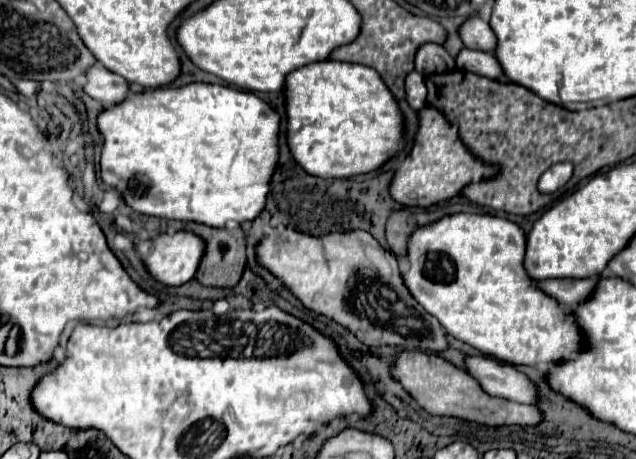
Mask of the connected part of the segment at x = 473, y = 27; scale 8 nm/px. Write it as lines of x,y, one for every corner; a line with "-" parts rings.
470,18
462,28
460,36
464,44
470,50
482,50
482,52
494,52
496,50
496,34
492,32
490,24
480,18

